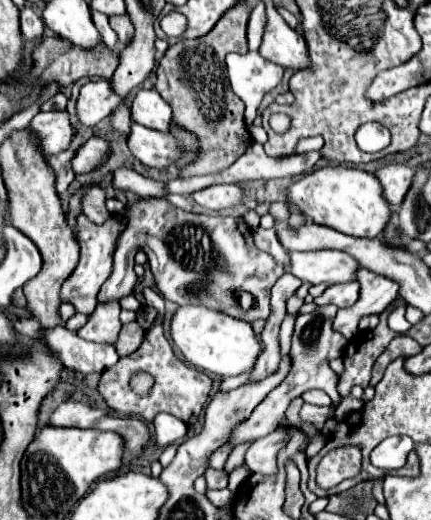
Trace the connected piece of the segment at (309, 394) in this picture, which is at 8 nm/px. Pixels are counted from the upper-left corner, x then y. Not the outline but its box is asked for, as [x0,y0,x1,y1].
[302,389,332,405]

